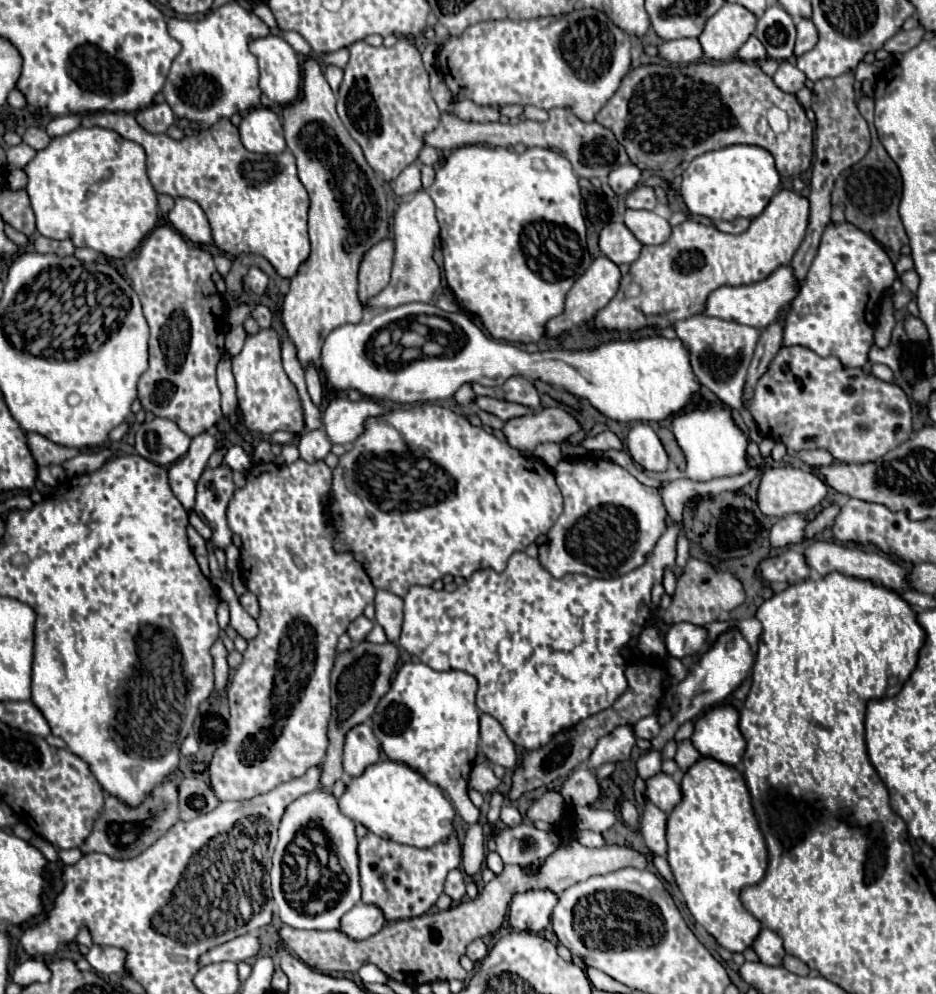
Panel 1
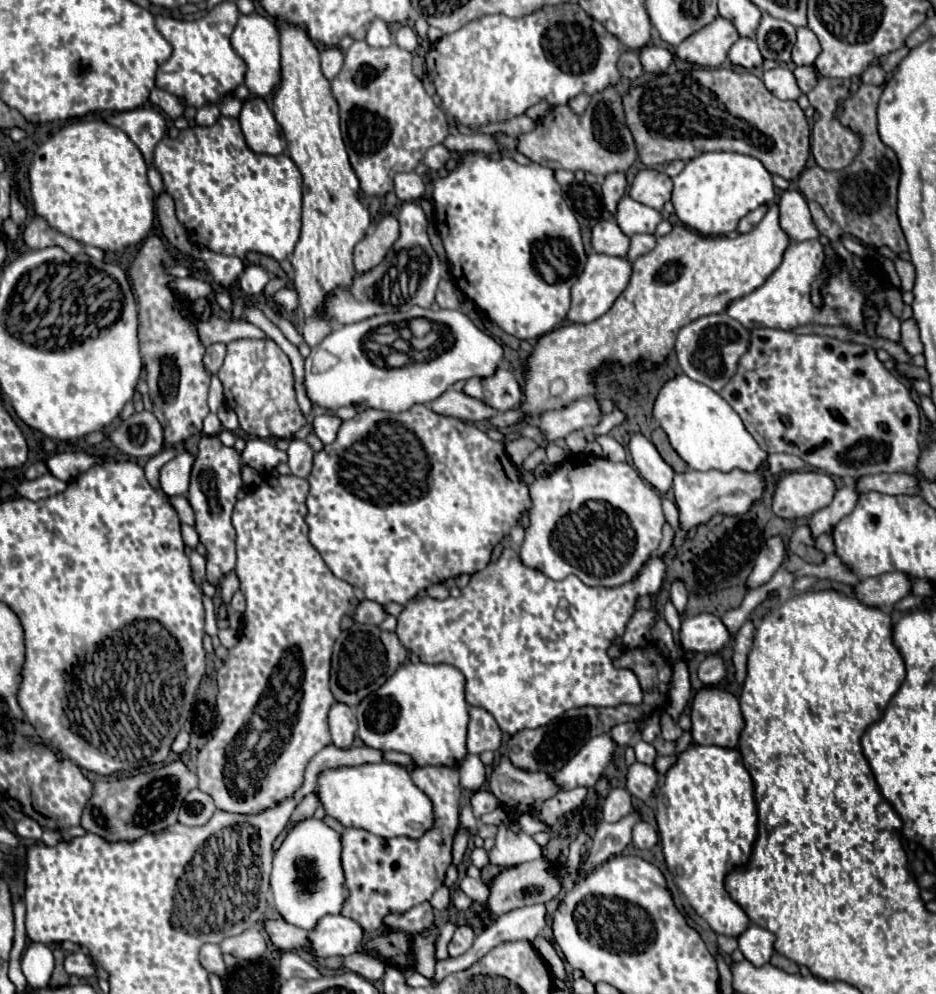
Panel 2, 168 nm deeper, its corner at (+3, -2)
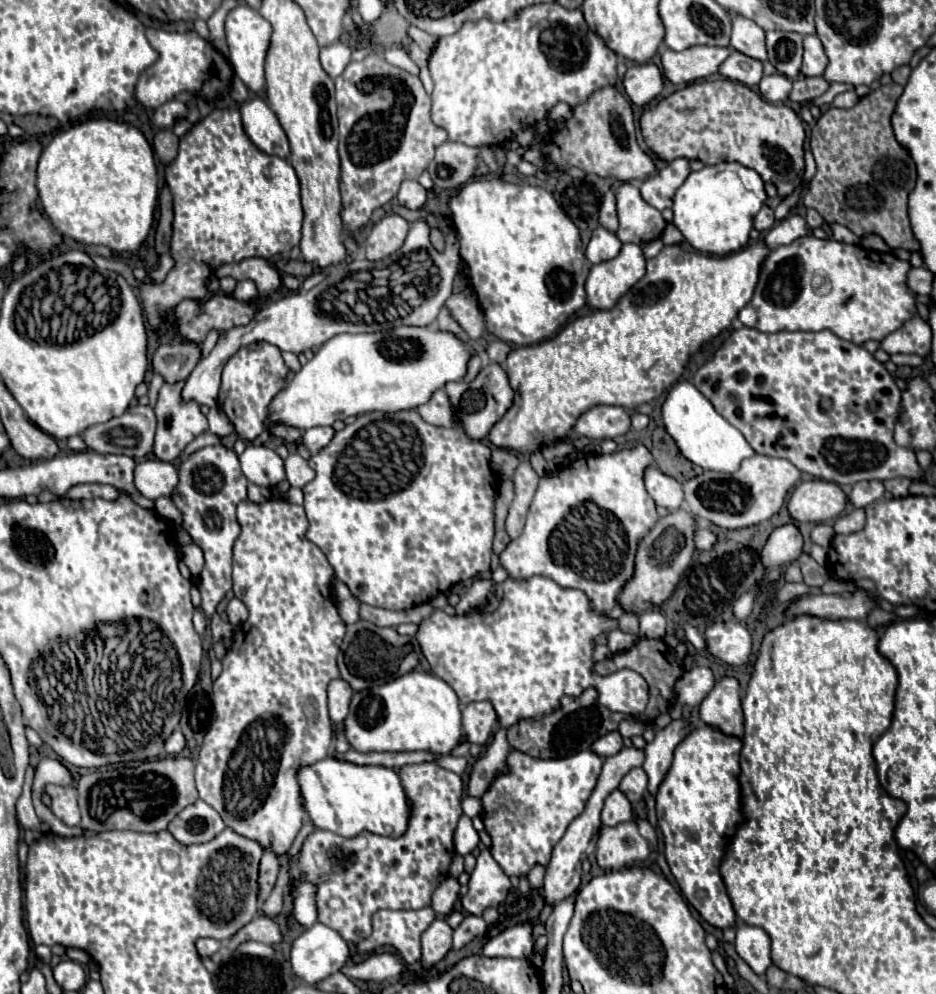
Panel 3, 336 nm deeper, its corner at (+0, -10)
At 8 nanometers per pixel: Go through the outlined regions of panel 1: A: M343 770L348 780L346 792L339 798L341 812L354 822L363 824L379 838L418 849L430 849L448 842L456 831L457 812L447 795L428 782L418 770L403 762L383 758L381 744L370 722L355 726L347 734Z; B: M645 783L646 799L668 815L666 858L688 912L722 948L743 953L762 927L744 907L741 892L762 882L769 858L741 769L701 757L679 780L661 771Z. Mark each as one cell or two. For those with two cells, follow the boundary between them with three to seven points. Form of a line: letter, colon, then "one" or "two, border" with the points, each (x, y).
A: two, border (382, 757), (360, 775), (348, 779)
B: two, border (679, 779), (682, 797), (669, 815)

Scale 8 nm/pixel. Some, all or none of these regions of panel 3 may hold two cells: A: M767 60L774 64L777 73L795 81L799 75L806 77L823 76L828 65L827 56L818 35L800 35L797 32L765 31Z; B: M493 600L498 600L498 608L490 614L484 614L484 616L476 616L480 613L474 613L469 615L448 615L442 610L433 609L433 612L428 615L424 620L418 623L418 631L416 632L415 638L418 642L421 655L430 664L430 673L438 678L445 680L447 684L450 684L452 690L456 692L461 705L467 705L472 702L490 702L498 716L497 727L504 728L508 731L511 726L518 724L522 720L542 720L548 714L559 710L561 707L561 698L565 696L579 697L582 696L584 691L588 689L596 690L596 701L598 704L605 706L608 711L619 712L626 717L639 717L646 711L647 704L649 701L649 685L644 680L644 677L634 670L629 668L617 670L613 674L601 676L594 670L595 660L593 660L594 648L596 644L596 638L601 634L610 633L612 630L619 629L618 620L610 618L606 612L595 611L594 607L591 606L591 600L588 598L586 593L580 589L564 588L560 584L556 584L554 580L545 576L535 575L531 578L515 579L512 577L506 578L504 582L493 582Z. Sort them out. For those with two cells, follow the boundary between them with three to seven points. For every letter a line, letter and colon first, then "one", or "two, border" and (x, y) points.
A: two, border (803, 35), (802, 61), (799, 70), (801, 74)
B: one

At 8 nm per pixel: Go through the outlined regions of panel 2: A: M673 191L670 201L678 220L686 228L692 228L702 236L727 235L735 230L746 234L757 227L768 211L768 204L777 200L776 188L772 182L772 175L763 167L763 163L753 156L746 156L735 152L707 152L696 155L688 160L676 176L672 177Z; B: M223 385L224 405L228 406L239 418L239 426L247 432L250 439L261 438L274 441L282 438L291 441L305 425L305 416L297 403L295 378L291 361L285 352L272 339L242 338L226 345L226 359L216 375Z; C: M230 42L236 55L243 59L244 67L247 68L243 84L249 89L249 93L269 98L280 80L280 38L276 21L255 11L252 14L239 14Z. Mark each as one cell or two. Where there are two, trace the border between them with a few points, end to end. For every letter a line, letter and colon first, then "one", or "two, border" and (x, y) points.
A: two, border (767, 205), (761, 204), (749, 211), (738, 222), (736, 229)
B: one
C: one

